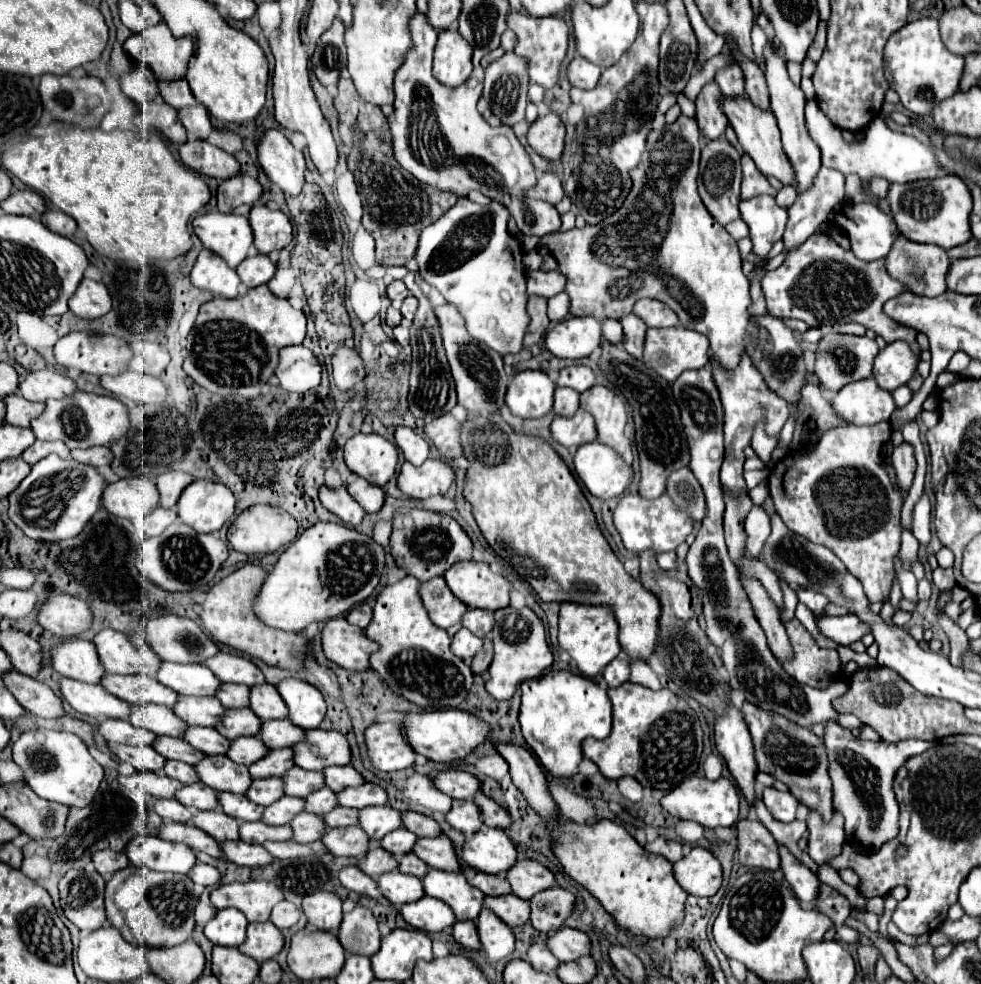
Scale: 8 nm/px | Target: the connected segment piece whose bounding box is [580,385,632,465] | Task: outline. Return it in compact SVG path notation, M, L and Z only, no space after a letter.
M594 385L580 395L580 407L592 413L598 441L612 447L628 465L632 465L632 447L624 435L628 421L624 399L602 385Z

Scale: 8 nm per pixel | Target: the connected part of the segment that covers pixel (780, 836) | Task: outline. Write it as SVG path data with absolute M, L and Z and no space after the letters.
M758 797L758 801L754 803L754 817L774 835L774 839L776 839L778 843L784 843L802 863L806 863L806 861L810 859L810 855L798 847L798 839L800 839L800 837L804 835L804 831L806 831L806 823L804 823L804 821L795 820L790 823L776 821L776 819L768 813L768 809L766 809L764 803L760 801L760 797Z

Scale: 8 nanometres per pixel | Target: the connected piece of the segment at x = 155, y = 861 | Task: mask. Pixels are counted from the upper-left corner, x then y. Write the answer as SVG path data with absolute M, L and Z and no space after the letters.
M152 835L134 837L124 853L134 865L146 865L154 871L188 873L196 865L196 855L188 845L164 841Z

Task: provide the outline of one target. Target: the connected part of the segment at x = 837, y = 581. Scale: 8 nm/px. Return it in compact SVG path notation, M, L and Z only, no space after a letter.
M778 515L772 517L772 533L766 541L766 547L764 547L760 559L770 569L778 569L794 591L814 589L818 593L824 593L830 599L830 603L834 603L834 605L846 605L848 603L848 599L842 595L842 581L848 573L846 565L830 549L826 549L822 545L814 545L806 537L790 531Z

